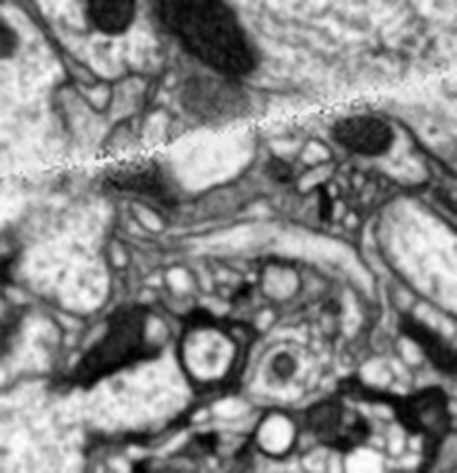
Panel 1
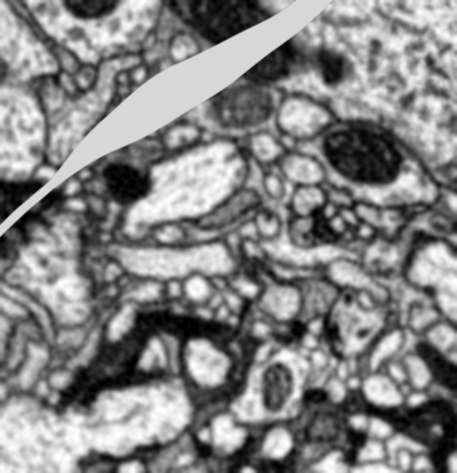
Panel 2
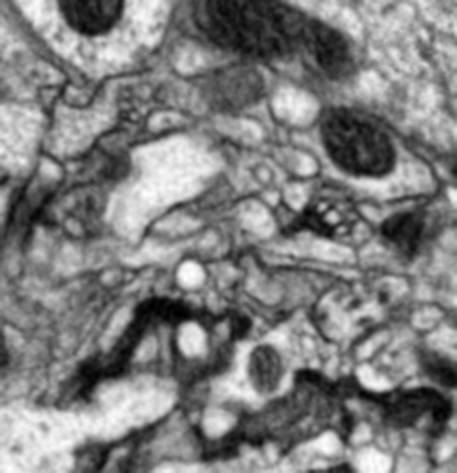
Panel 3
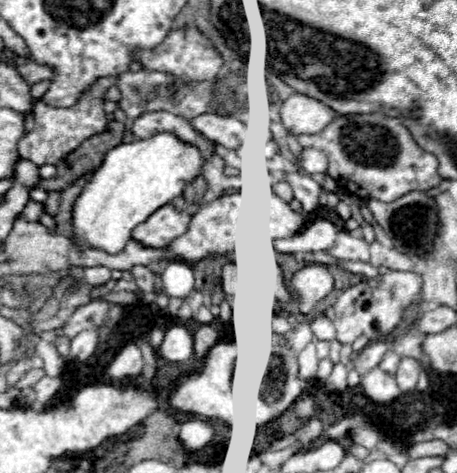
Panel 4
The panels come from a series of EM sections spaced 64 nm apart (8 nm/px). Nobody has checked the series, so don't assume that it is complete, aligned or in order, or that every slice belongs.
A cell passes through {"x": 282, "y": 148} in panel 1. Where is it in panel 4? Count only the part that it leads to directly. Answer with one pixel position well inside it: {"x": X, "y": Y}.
{"x": 228, "y": 131}

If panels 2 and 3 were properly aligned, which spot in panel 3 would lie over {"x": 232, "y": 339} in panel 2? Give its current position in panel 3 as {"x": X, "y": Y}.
{"x": 221, "y": 319}

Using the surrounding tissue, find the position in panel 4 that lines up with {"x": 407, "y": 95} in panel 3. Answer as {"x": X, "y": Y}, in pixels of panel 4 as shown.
{"x": 429, "y": 94}

